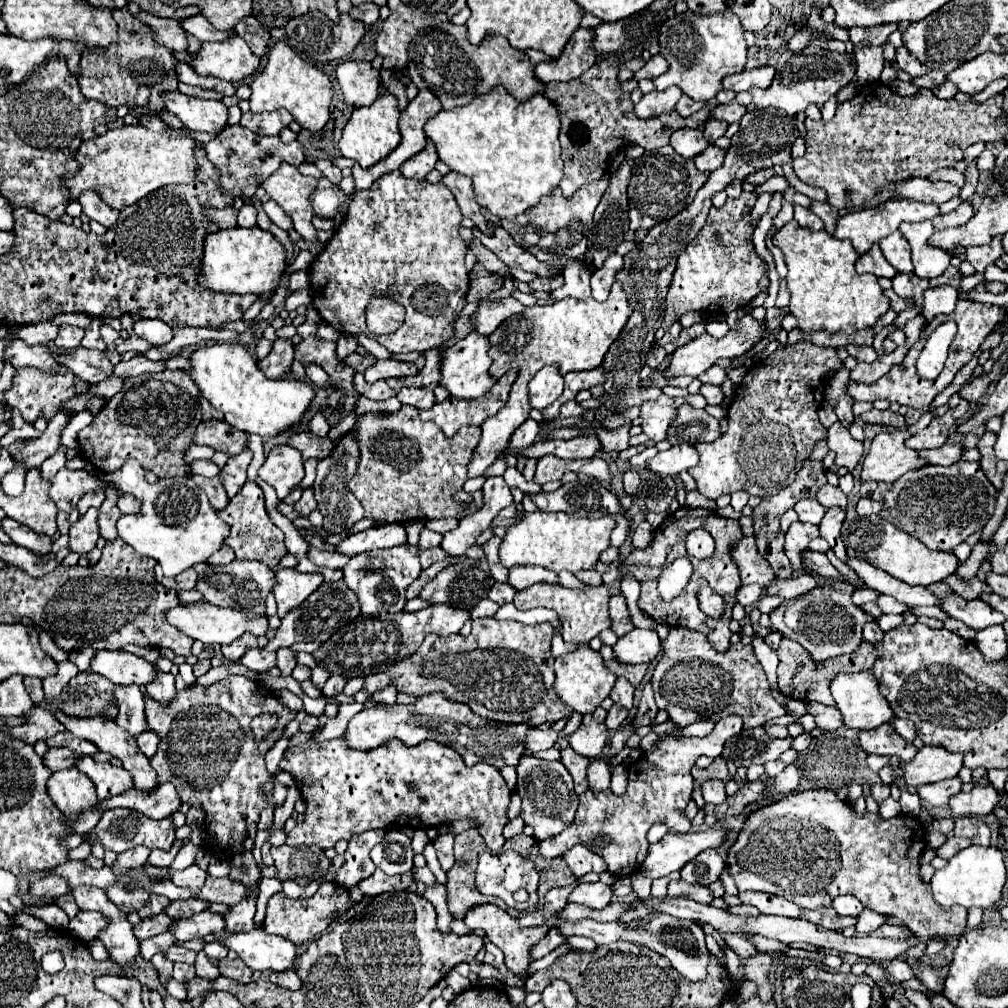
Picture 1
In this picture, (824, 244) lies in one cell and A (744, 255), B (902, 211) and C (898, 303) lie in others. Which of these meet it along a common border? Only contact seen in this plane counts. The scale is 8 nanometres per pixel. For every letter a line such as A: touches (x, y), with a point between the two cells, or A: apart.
A: apart
B: touches (849, 241)
C: touches (887, 297)

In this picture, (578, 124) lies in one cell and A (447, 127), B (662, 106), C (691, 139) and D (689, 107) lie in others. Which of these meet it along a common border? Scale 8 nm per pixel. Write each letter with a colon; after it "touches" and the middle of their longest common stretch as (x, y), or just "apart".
A: touches (558, 134)
B: touches (649, 117)
C: touches (680, 129)
D: touches (692, 113)

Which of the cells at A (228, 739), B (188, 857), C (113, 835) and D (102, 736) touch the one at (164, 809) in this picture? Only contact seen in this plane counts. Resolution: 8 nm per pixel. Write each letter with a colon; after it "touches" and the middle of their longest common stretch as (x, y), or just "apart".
A: touches (173, 787)
B: apart
C: touches (137, 810)
D: touches (146, 790)

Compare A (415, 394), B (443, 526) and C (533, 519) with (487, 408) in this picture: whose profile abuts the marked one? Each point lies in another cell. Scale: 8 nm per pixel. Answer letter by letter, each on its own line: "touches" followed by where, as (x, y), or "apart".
A: touches (428, 407)
B: apart
C: apart

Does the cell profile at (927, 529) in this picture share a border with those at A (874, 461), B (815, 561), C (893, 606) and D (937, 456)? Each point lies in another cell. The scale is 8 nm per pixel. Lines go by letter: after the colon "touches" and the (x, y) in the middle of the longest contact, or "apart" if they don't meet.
A: touches (903, 474)
B: apart
C: apart
D: touches (943, 465)

